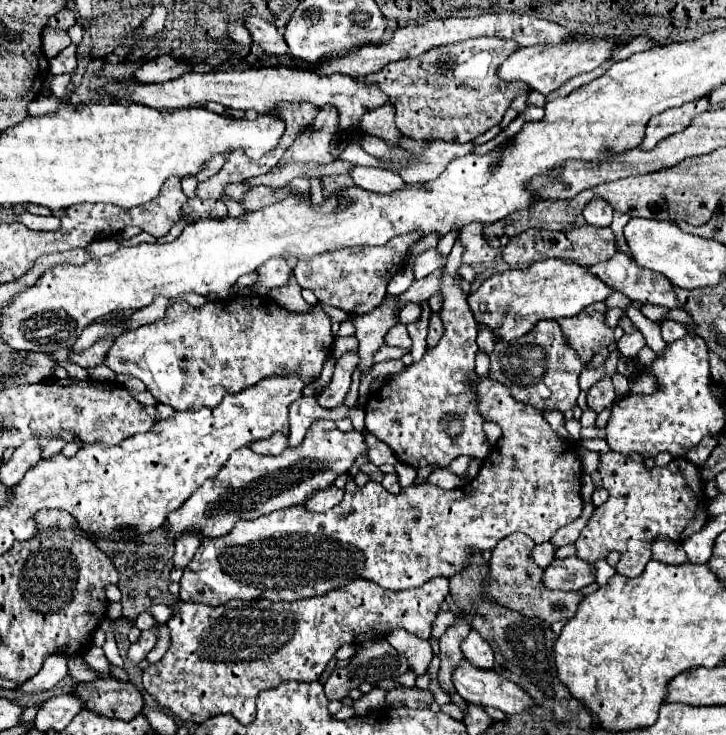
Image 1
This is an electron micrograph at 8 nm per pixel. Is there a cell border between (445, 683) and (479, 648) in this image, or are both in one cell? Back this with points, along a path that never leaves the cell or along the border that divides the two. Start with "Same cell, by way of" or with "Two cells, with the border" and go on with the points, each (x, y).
Two cells, with the border (465, 660), (465, 656), (463, 655), (461, 645), (463, 644), (463, 641), (465, 641), (465, 639), (467, 638), (467, 635), (469, 635), (471, 629)

